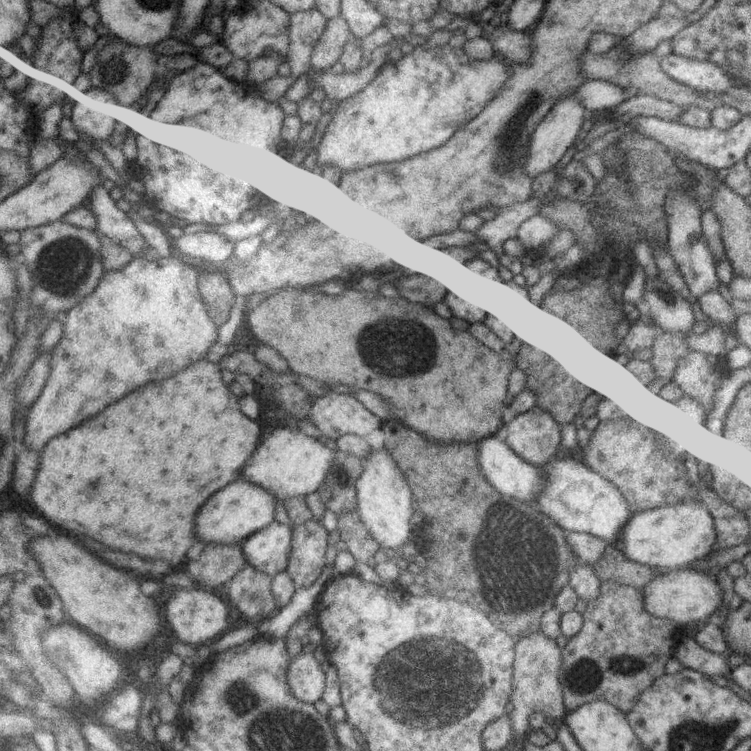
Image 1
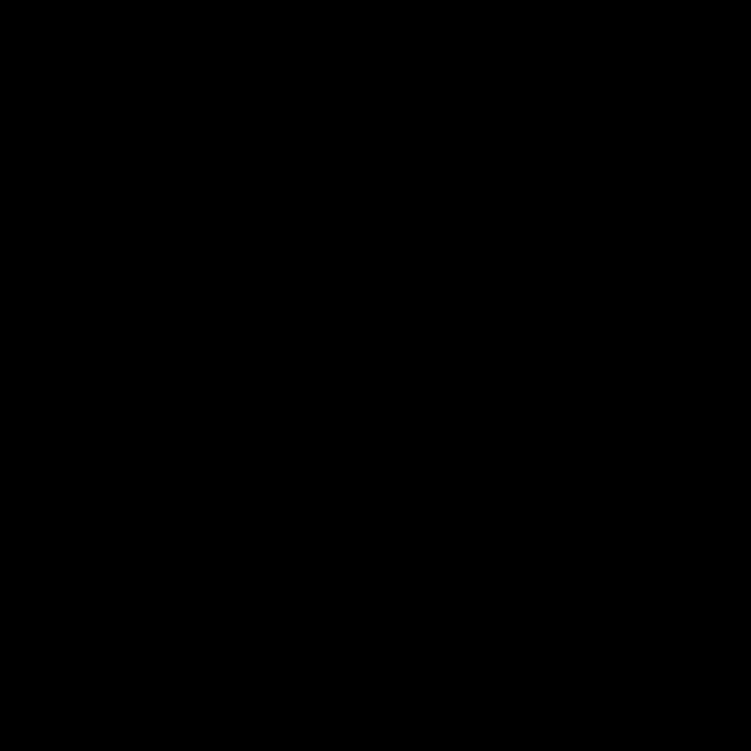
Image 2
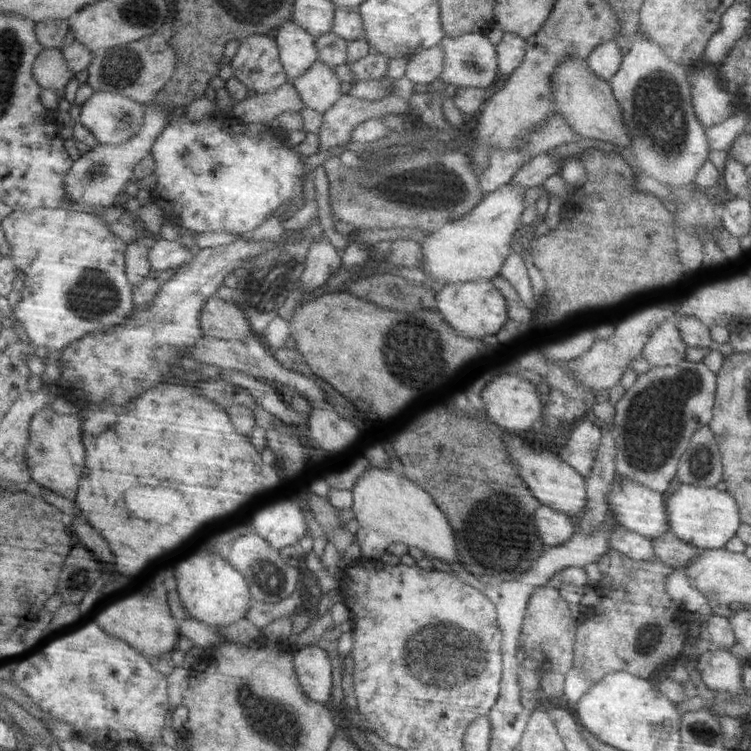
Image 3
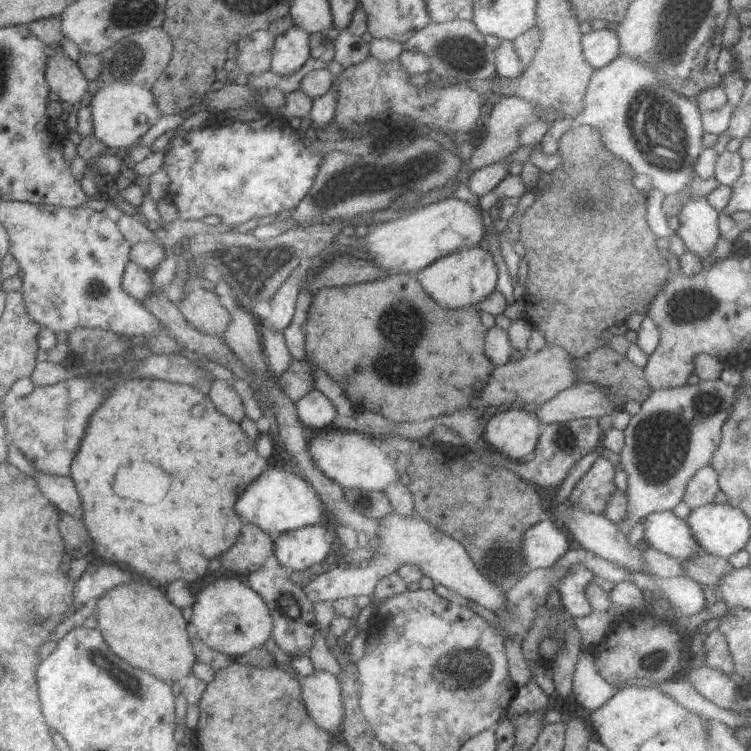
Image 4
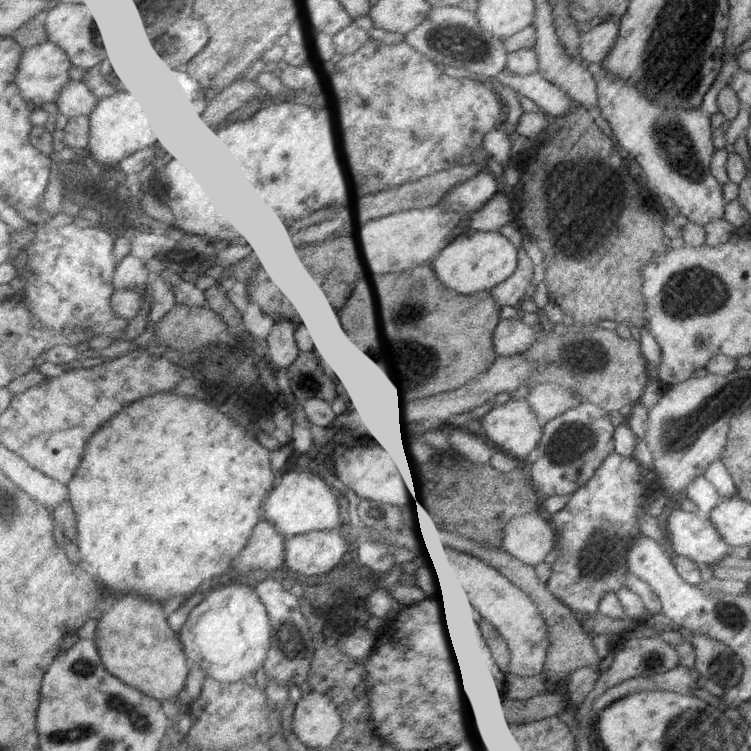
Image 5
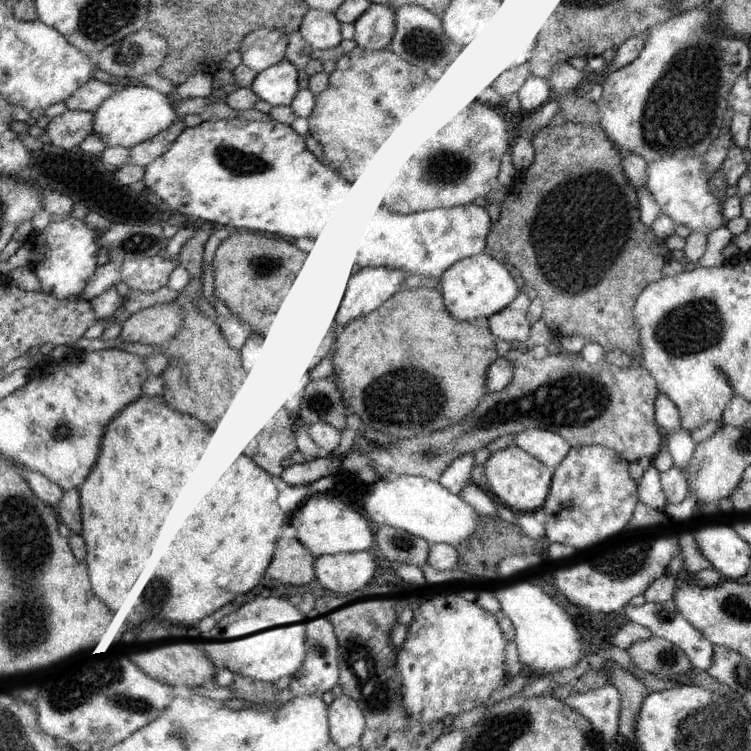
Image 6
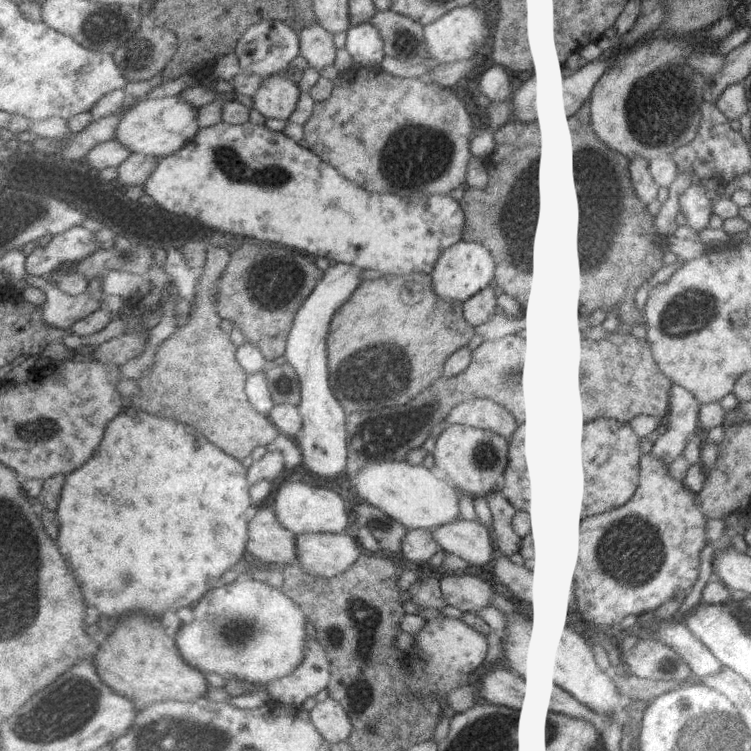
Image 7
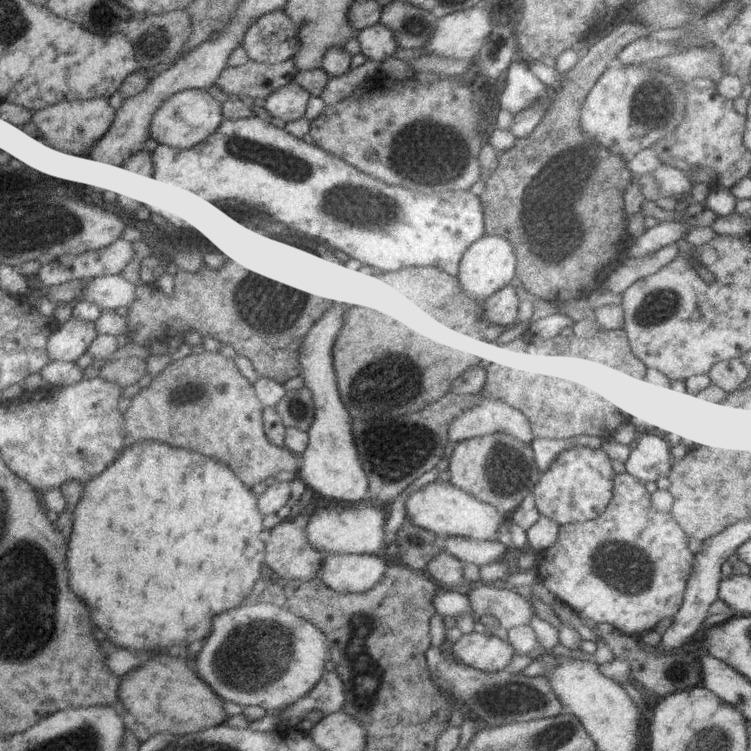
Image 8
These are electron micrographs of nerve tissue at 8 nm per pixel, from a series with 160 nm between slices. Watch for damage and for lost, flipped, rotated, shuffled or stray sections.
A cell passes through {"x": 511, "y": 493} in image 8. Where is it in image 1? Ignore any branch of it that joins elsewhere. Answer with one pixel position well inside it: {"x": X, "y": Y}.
{"x": 534, "y": 436}

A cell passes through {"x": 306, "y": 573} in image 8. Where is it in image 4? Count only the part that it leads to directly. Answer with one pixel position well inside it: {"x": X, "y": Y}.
{"x": 255, "y": 548}

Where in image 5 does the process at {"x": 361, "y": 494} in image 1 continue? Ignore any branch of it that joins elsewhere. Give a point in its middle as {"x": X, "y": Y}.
{"x": 499, "y": 602}

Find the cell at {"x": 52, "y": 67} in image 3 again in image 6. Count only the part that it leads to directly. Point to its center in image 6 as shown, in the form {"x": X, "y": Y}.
{"x": 89, "y": 98}

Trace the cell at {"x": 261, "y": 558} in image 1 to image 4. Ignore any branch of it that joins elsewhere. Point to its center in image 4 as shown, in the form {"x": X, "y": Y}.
{"x": 299, "y": 550}

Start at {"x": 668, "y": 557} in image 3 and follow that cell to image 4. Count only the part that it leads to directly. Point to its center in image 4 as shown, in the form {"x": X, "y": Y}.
{"x": 706, "y": 570}

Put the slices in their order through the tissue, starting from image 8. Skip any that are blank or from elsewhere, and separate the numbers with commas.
8, 7, 6, 5, 4, 3, 1

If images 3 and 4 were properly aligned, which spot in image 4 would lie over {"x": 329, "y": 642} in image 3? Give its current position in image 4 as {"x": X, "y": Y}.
{"x": 336, "y": 657}

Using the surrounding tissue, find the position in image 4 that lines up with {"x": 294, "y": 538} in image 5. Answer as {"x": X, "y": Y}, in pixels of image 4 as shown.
{"x": 292, "y": 535}

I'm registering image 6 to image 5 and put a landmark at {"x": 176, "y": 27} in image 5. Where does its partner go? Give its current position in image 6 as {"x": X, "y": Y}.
{"x": 135, "y": 36}

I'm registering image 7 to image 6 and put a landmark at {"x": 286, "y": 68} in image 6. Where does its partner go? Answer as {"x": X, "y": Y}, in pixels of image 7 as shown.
{"x": 283, "y": 69}

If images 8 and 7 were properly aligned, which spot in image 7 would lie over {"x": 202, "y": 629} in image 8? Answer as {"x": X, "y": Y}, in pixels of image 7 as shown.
{"x": 192, "y": 611}

